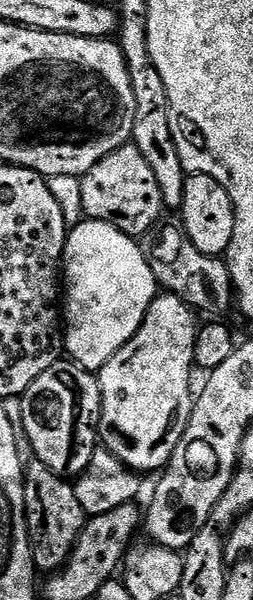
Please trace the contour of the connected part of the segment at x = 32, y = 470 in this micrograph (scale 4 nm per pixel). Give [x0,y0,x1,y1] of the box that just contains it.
[23,459,89,571]

